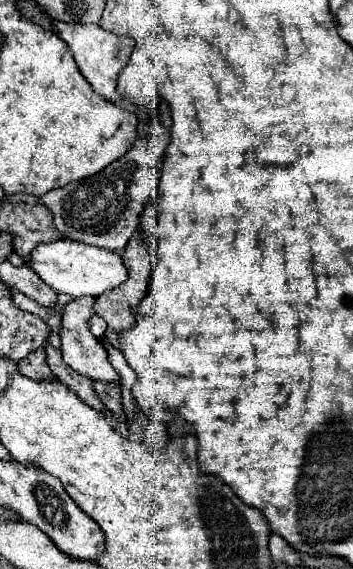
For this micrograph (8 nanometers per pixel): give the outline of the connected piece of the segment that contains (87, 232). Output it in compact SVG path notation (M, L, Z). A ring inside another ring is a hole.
M140 108L138 134L140 138L136 140L134 148L120 160L106 166L102 172L78 182L70 182L64 188L54 188L40 196L40 202L52 212L54 226L58 228L58 232L62 232L64 238L100 246L106 250L124 248L132 238L146 200L156 192L160 164L164 162L164 148L170 142L168 130L162 128L146 108ZM150 132L156 132L156 144L154 140L144 140L144 136L148 136Z

